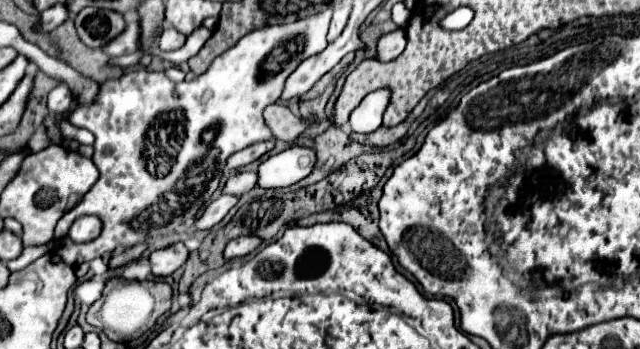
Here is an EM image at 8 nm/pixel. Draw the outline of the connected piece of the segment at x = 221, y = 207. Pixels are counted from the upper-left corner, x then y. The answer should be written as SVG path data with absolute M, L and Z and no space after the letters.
M222 194L218 200L210 202L210 204L204 208L204 212L192 222L192 228L194 228L194 230L210 230L212 226L216 226L216 224L228 214L228 210L230 210L236 202L238 202L236 196L226 196L226 194Z

